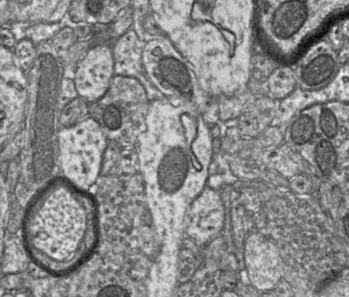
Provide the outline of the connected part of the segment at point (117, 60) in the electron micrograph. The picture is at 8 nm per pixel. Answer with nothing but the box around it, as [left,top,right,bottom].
[111,28,165,101]

